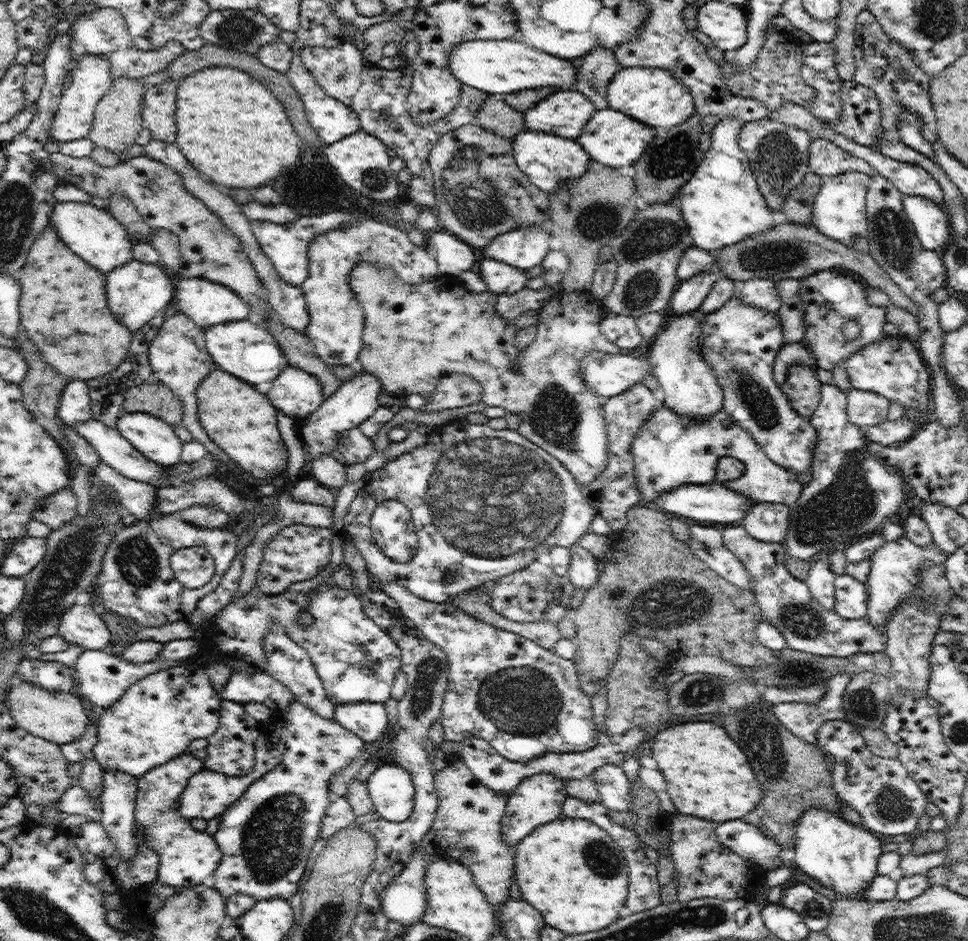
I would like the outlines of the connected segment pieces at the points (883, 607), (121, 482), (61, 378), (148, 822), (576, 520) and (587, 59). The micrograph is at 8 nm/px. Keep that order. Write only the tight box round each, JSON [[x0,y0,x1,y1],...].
[[865,536,947,630],[94,460,162,520],[12,330,79,480],[134,750,222,889],[340,419,597,603],[573,47,619,110]]

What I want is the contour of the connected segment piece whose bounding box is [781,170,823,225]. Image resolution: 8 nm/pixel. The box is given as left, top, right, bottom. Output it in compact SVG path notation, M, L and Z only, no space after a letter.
M809 170L804 180L783 200L782 214L792 223L810 224L813 202L822 183L822 177Z

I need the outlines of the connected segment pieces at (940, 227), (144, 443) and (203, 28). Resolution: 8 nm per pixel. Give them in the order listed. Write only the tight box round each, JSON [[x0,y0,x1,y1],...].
[[903,195,950,250],[117,412,183,467],[199,10,281,56]]

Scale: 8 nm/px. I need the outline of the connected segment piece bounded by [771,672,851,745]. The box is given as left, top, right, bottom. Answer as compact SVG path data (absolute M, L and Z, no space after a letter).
M847 672L833 676L825 686L825 693L817 703L795 702L772 704L776 718L798 738L808 744L819 742L818 729L827 720L844 719L842 697L851 681Z

